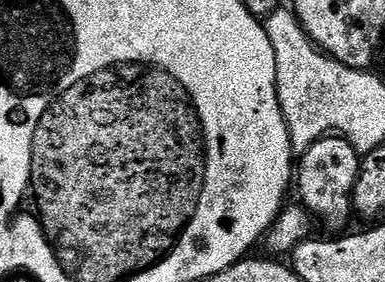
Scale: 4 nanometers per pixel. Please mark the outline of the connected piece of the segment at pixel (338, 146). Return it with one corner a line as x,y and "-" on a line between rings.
324,136
300,153
295,164
295,192
298,192
300,203
309,212
314,221
317,220
325,228
330,228
330,233
341,234
346,231
349,216
354,215
353,191
355,178
359,178
359,166
362,153
351,146
351,142
344,136

